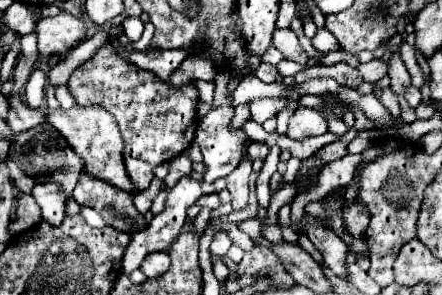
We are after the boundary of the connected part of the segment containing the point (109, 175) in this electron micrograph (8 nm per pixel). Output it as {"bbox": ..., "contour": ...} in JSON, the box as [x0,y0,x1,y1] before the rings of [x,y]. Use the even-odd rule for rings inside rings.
{"bbox":[47,105,133,193],"contour":[[[75,105],[73,109],[57,109],[47,115],[47,123],[51,123],[73,147],[75,153],[85,157],[85,171],[91,173],[93,177],[101,177],[101,181],[109,181],[109,185],[119,187],[127,193],[133,191],[133,183],[129,181],[129,175],[125,173],[125,163],[123,163],[123,141],[119,127],[113,119],[111,113],[107,113],[101,107],[79,107]]]}

